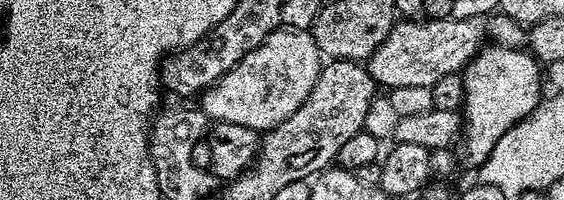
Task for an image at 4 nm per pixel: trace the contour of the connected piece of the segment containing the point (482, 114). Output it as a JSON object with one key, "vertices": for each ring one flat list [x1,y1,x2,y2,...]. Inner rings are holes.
{"vertices":[[523,48,494,49,488,54,476,54,461,71,464,84,461,144,472,168,480,167,501,136,529,117,545,97,545,74,534,54]]}

